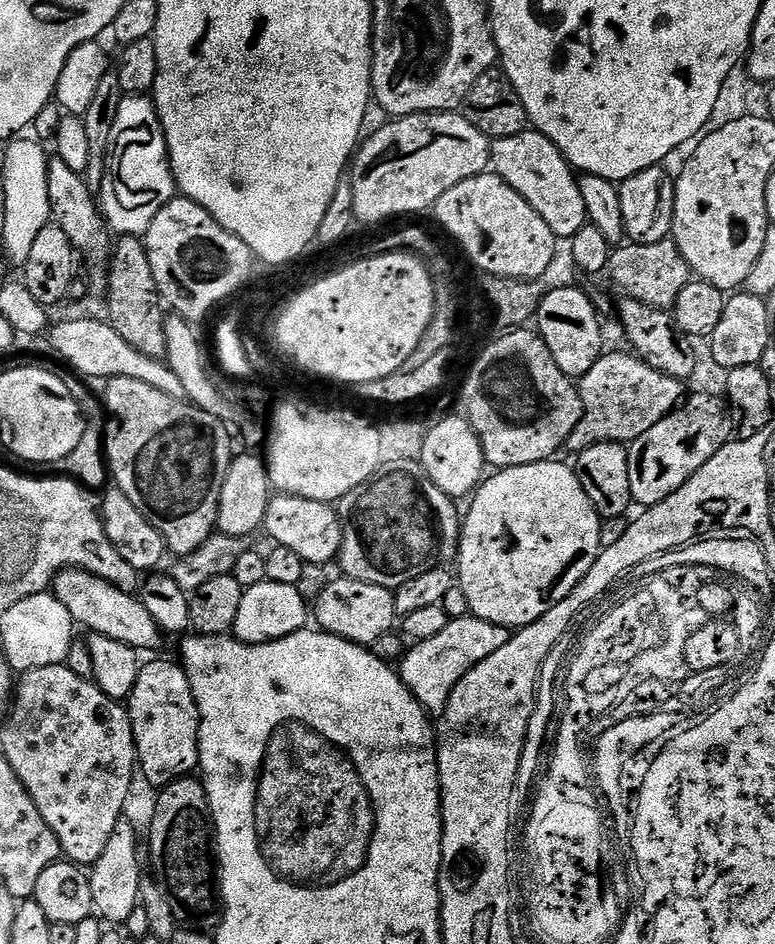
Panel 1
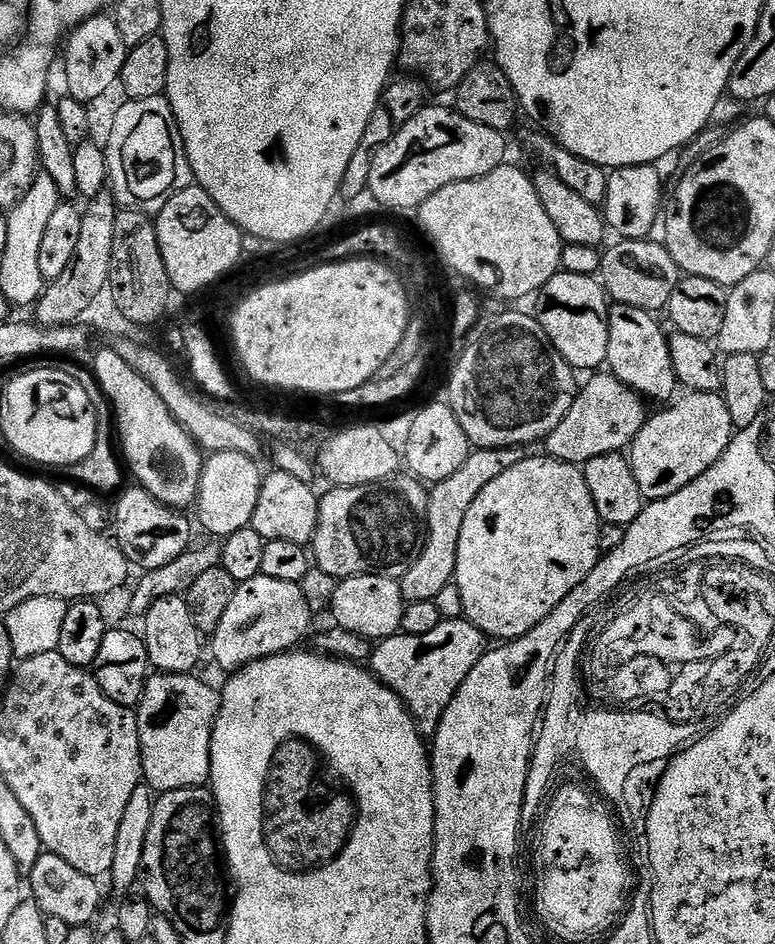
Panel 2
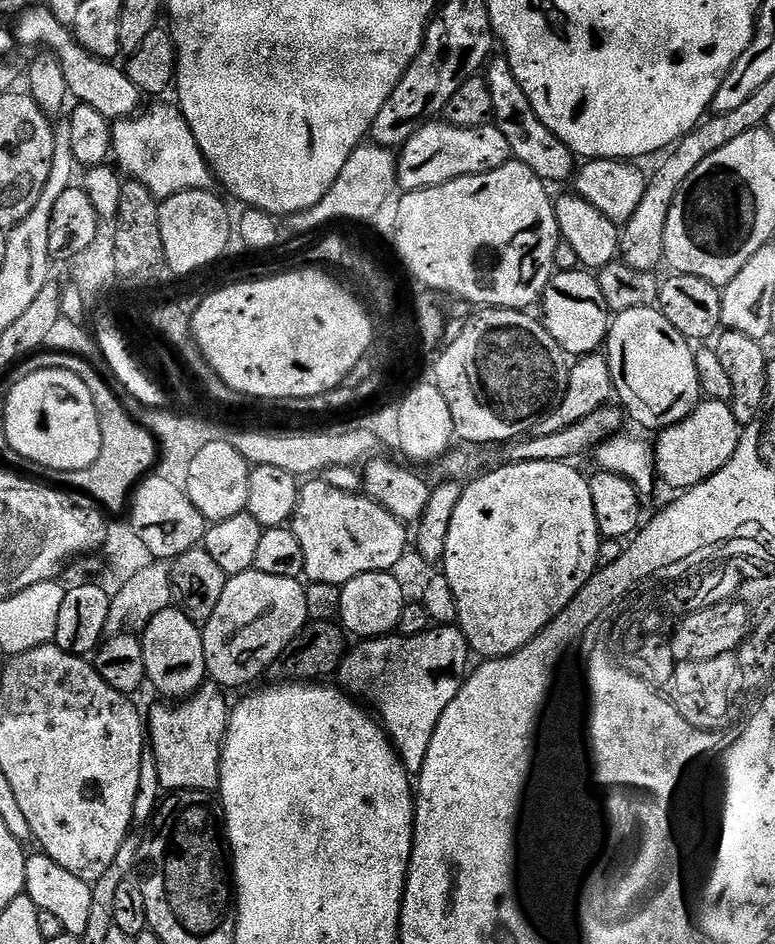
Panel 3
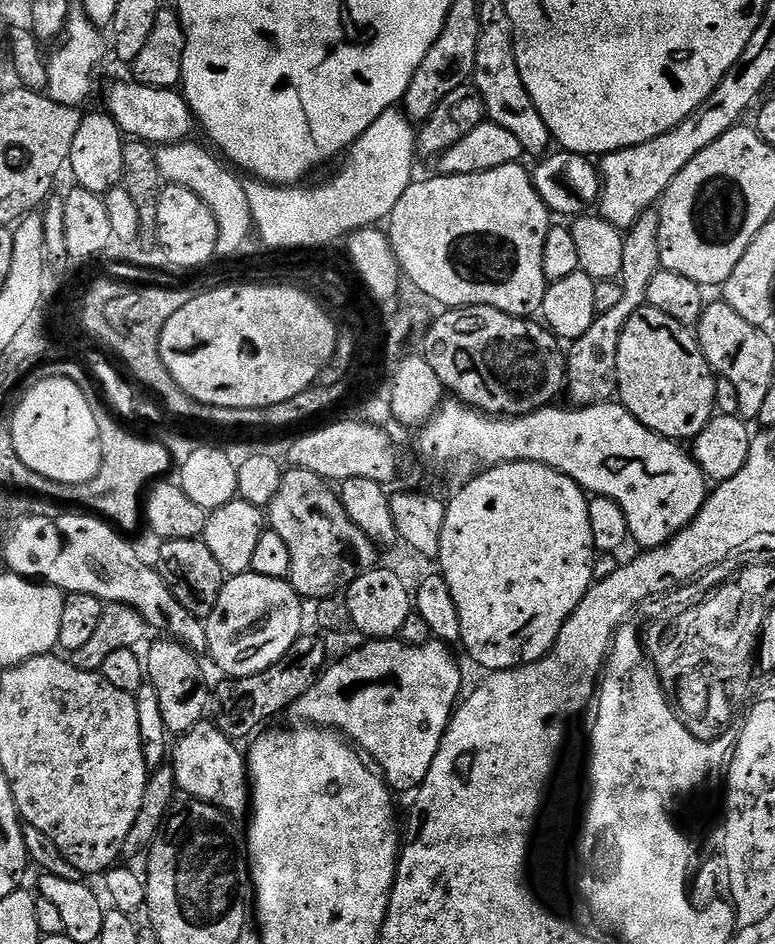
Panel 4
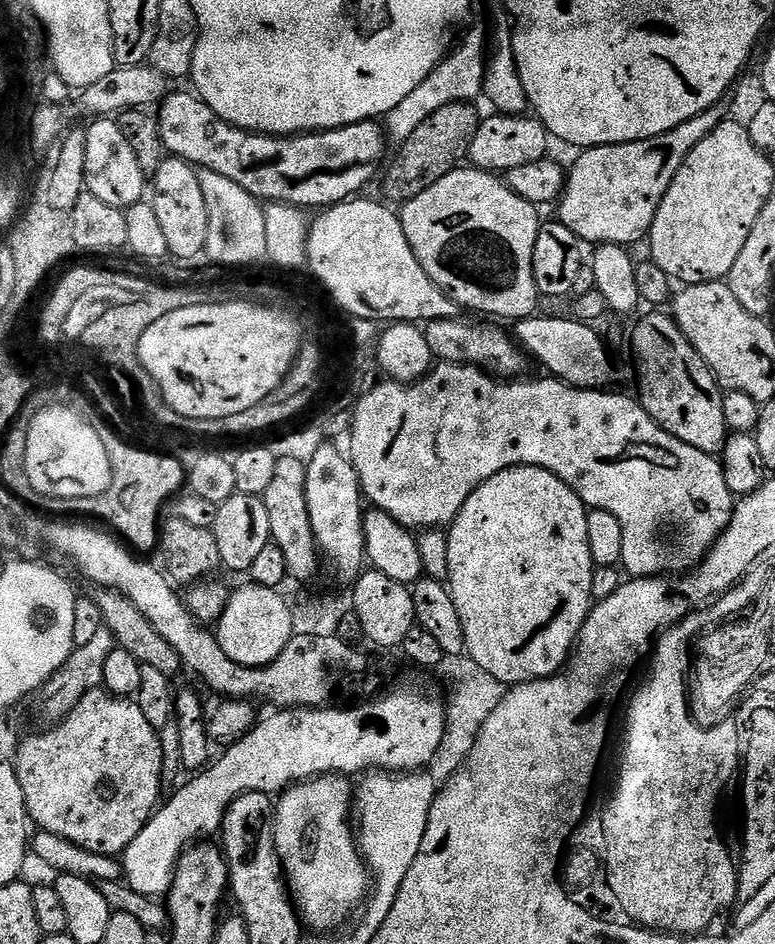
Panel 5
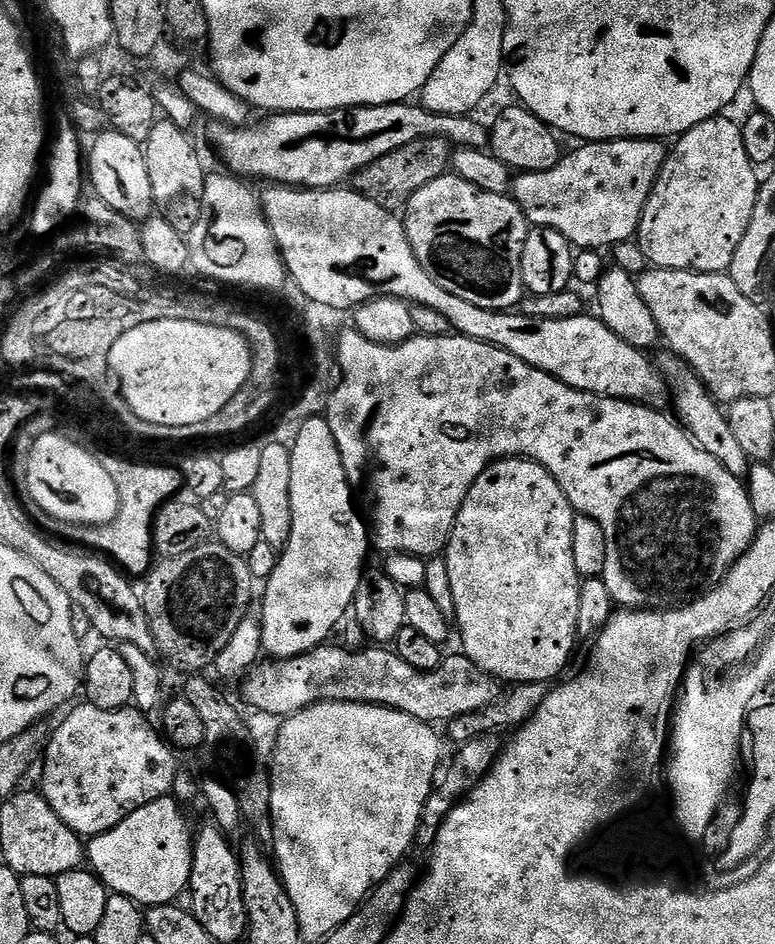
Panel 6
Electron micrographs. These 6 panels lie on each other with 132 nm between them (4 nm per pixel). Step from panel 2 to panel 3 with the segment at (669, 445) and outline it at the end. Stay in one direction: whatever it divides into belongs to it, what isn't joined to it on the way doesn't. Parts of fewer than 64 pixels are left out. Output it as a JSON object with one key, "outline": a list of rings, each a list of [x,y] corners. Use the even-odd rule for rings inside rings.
{"outline":[[[701,399],[695,410],[682,422],[663,429],[654,443],[656,475],[675,490],[687,490],[710,478],[730,458],[740,441],[742,426],[734,418],[731,403],[722,400]]]}

